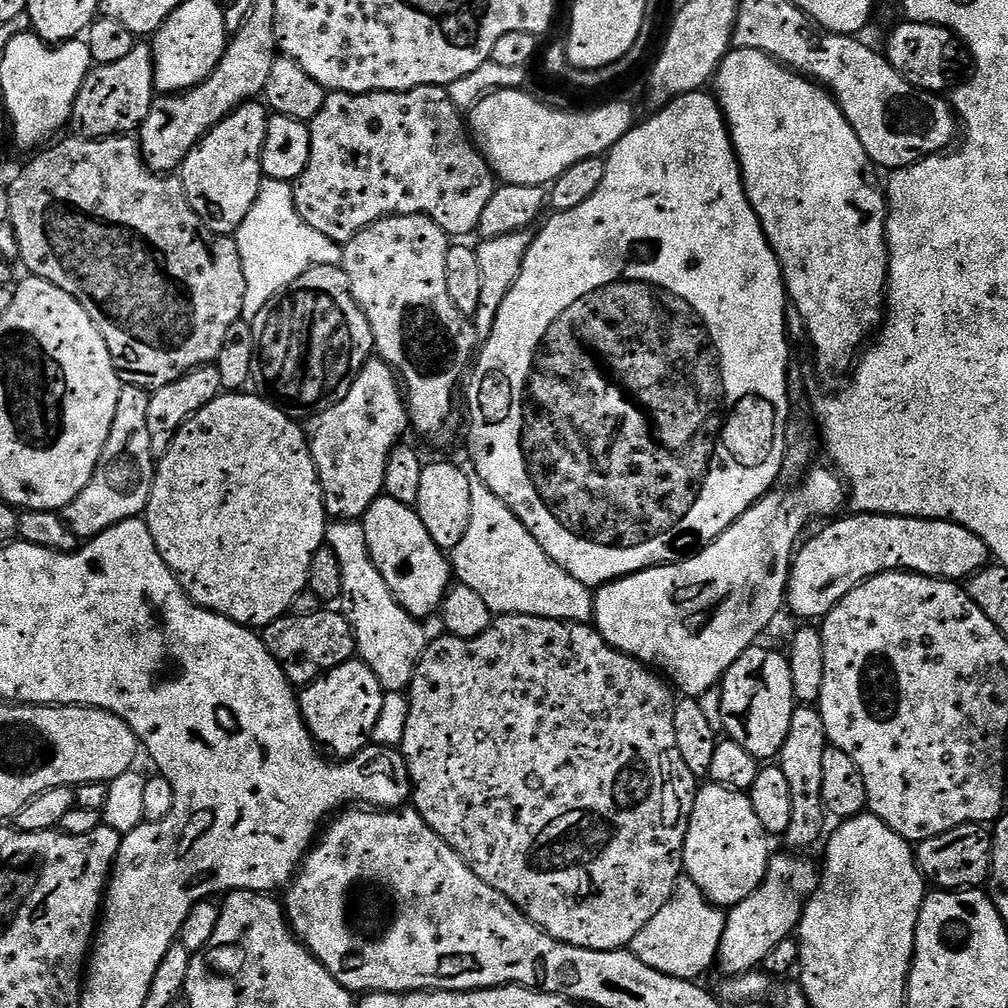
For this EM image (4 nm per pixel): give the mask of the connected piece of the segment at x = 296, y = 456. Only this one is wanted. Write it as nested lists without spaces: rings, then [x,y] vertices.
[[[232,390],[227,394],[216,396],[198,414],[194,414],[178,430],[170,450],[165,456],[159,457],[156,466],[156,477],[150,494],[146,523],[154,534],[158,550],[170,566],[170,570],[183,586],[185,594],[199,604],[201,608],[209,608],[220,616],[230,618],[245,628],[263,630],[282,616],[289,615],[294,598],[302,594],[308,586],[310,562],[314,562],[314,554],[325,547],[330,517],[324,505],[324,491],[320,485],[320,475],[312,457],[312,447],[308,444],[305,429],[295,424],[293,417],[284,409],[264,399],[263,395],[247,396],[247,391]]]

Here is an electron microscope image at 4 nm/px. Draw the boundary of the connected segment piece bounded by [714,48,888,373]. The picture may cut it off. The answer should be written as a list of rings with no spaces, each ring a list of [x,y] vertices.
[[[738,48],[728,53],[720,64],[714,77],[714,95],[724,111],[728,121],[732,147],[736,149],[736,158],[740,161],[740,175],[744,177],[744,189],[748,191],[748,201],[752,204],[754,214],[758,214],[762,230],[778,258],[780,268],[784,271],[784,287],[788,290],[788,299],[795,315],[804,319],[804,330],[807,339],[812,339],[816,347],[816,360],[824,368],[833,368],[836,372],[847,373],[853,363],[852,351],[863,345],[864,332],[875,333],[886,319],[886,289],[888,287],[888,202],[885,189],[876,181],[878,169],[866,154],[854,126],[844,116],[840,105],[821,85],[784,67],[778,60],[758,50]]]

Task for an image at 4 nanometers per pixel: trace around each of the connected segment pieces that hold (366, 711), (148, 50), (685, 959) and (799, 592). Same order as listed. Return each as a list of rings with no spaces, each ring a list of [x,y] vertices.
[[[353,658],[312,681],[299,693],[298,699],[300,713],[304,715],[306,726],[317,745],[333,757],[347,758],[368,747],[382,711],[384,696],[384,687],[378,682],[374,670],[370,670],[363,660]]]
[[[137,42],[134,50],[130,50],[130,54],[119,62],[96,64],[93,67],[72,108],[72,120],[88,138],[132,134],[143,124],[146,114],[150,114],[157,95],[152,45]]]
[[[681,878],[666,906],[662,906],[662,910],[658,910],[658,914],[654,914],[654,918],[650,918],[650,922],[646,922],[644,929],[632,939],[630,951],[646,962],[646,966],[670,974],[670,978],[699,981],[700,975],[711,964],[713,967],[717,963],[727,921],[725,909],[711,904],[693,880]]]
[[[851,514],[845,520],[833,519],[817,536],[812,537],[795,553],[792,571],[788,573],[788,591],[786,593],[787,611],[801,616],[801,621],[816,622],[828,615],[850,590],[864,584],[871,576],[880,576],[883,572],[915,572],[918,576],[931,576],[953,582],[964,582],[976,575],[989,563],[990,553],[986,542],[966,526],[954,520],[919,520],[909,516],[869,516]]]

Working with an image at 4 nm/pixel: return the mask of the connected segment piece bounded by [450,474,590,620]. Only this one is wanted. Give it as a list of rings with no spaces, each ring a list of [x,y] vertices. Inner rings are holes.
[[[475,474],[470,475],[470,526],[462,542],[451,549],[450,563],[455,579],[475,590],[492,613],[502,616],[572,620],[579,617],[576,603],[590,592],[589,585],[578,582],[548,557],[534,534]]]

